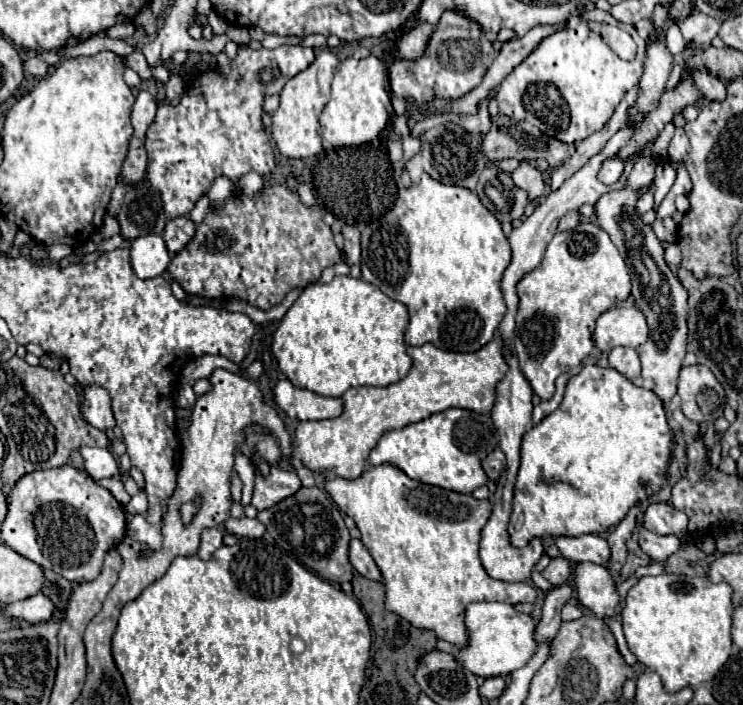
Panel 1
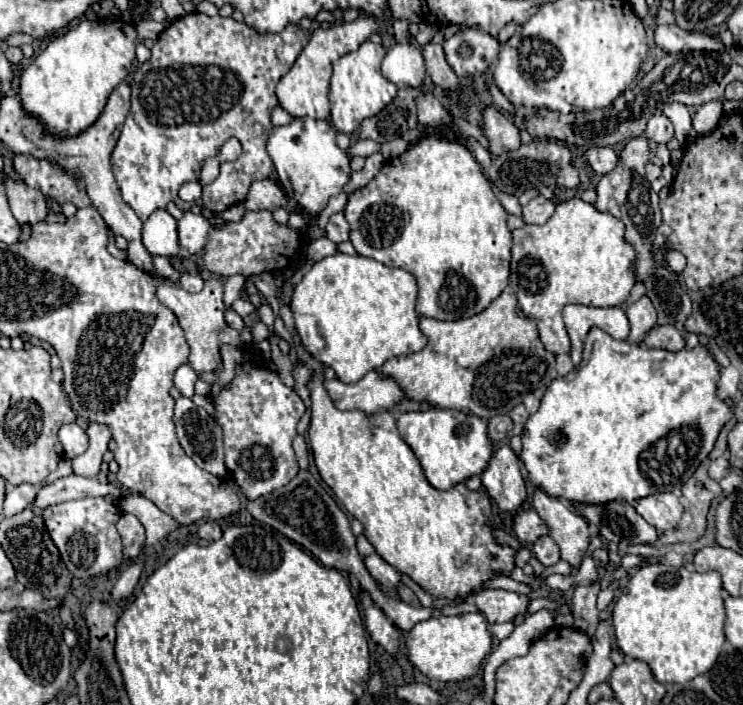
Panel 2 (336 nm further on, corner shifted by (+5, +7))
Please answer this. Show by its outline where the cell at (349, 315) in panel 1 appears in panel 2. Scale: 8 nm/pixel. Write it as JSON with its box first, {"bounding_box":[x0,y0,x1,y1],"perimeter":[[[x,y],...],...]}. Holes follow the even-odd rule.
{"bounding_box":[290,252,428,384],"perimeter":[[[338,252],[316,262],[310,272],[304,274],[300,284],[294,288],[290,308],[294,314],[298,336],[306,350],[312,354],[312,358],[322,362],[324,366],[334,368],[338,380],[352,384],[366,376],[366,372],[380,368],[388,358],[420,352],[426,346],[428,340],[418,326],[420,316],[416,314],[416,296],[416,278],[408,270],[390,268],[360,254],[348,256]]]}

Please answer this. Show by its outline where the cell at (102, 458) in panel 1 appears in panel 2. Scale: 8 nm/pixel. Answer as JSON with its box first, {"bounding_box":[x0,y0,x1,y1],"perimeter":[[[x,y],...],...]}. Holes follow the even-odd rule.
{"bounding_box":[58,422,88,458],"perimeter":[[[76,422],[64,424],[58,430],[58,440],[64,446],[64,456],[66,458],[74,458],[74,456],[86,452],[86,448],[88,448],[88,436]]]}

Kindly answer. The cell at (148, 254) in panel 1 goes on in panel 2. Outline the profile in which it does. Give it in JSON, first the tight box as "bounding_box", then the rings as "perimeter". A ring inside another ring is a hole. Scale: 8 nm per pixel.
{"bounding_box":[142,210,178,256],"perimeter":[[[156,210],[144,222],[142,230],[144,246],[152,256],[176,256],[178,246],[178,228],[176,220],[166,210]]]}

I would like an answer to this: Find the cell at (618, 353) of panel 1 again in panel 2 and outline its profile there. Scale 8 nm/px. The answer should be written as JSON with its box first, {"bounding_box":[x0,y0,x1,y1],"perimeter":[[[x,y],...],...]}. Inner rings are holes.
{"bounding_box":[626,296,656,344],"perimeter":[[[642,296],[638,302],[634,302],[628,310],[626,316],[630,320],[630,336],[628,340],[634,344],[640,344],[644,334],[654,328],[656,316],[654,316],[654,304],[650,304],[648,296]]]}

